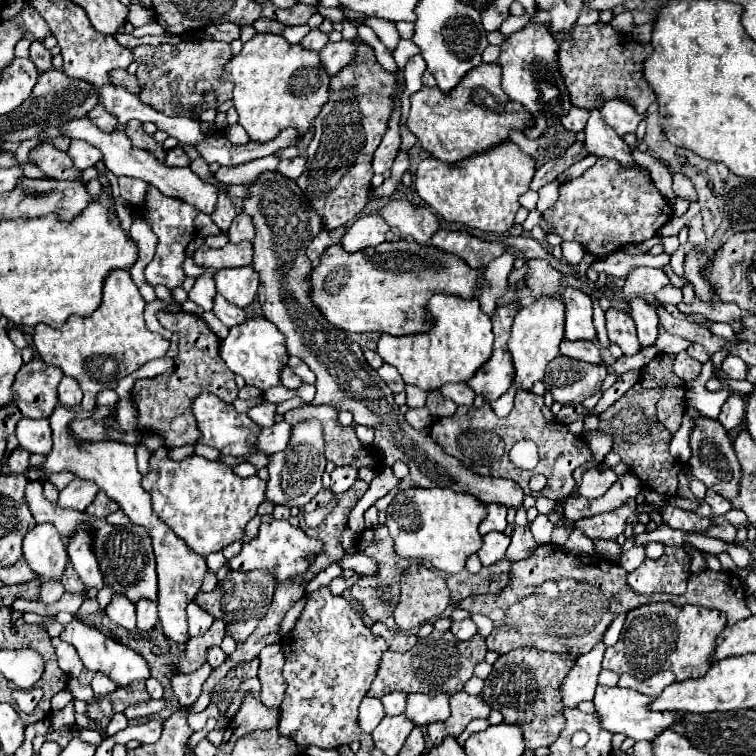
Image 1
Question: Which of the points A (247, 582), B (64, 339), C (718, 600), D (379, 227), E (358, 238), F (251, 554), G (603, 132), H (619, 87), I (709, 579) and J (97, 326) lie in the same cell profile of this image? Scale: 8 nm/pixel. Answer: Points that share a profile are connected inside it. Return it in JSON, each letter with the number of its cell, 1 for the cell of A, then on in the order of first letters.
{"A":1,"B":2,"C":3,"D":4,"E":4,"F":5,"G":6,"H":7,"I":3,"J":2}

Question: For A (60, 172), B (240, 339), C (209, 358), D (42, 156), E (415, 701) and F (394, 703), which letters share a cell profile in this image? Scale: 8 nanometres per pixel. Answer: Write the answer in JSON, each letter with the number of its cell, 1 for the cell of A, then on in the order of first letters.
{"A":1,"B":2,"C":3,"D":1,"E":4,"F":5}

